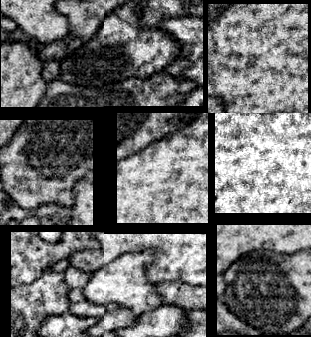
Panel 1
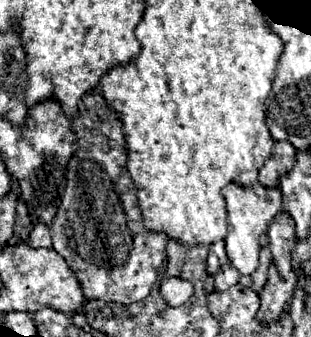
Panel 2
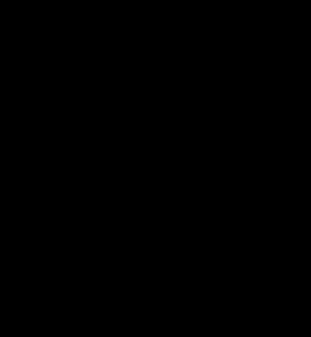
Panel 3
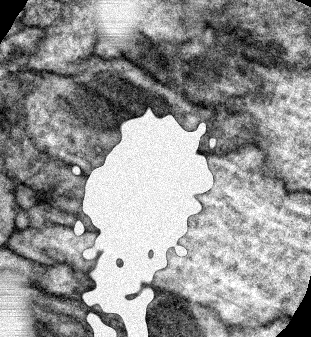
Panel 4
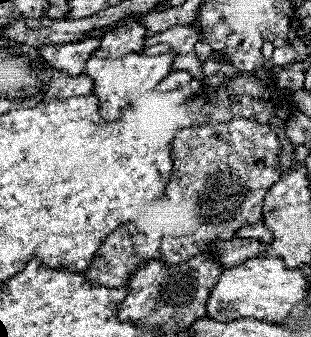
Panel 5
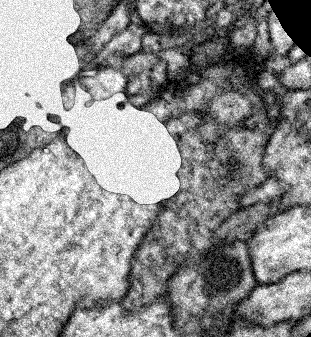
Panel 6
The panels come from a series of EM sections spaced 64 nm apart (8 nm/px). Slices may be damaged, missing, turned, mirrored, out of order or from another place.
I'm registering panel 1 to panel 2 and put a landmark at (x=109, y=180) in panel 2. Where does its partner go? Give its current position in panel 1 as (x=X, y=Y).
(x=144, y=124)

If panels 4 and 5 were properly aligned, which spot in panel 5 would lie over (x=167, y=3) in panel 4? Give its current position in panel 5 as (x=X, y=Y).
(x=254, y=306)

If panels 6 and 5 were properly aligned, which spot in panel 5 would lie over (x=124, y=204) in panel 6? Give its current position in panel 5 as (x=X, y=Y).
(x=113, y=189)

